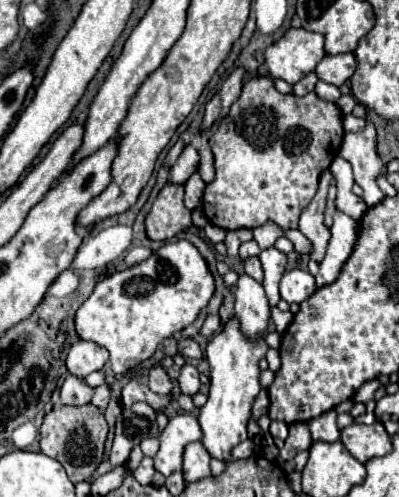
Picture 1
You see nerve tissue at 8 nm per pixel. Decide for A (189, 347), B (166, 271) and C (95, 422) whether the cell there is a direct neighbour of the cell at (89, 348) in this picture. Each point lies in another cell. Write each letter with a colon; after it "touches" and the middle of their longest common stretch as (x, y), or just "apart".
A: apart
B: touches (99, 345)
C: apart

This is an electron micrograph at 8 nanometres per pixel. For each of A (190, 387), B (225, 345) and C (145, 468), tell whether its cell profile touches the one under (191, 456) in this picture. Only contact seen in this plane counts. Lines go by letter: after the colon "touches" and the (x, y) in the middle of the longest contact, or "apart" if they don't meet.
A: apart
B: touches (206, 448)
C: apart

